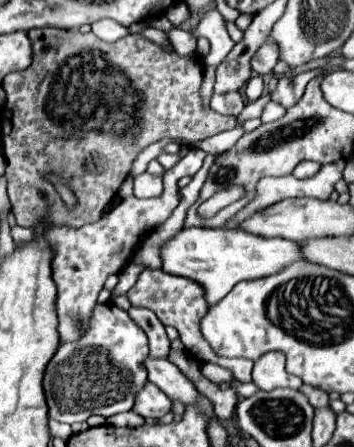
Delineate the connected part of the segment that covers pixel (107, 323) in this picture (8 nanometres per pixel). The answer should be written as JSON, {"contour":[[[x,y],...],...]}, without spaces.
{"contour":[[[116,304],[94,306],[88,330],[76,342],[60,342],[44,372],[44,394],[50,418],[66,424],[86,422],[92,414],[114,416],[134,406],[136,394],[148,382],[144,360],[148,356],[146,334]]]}

